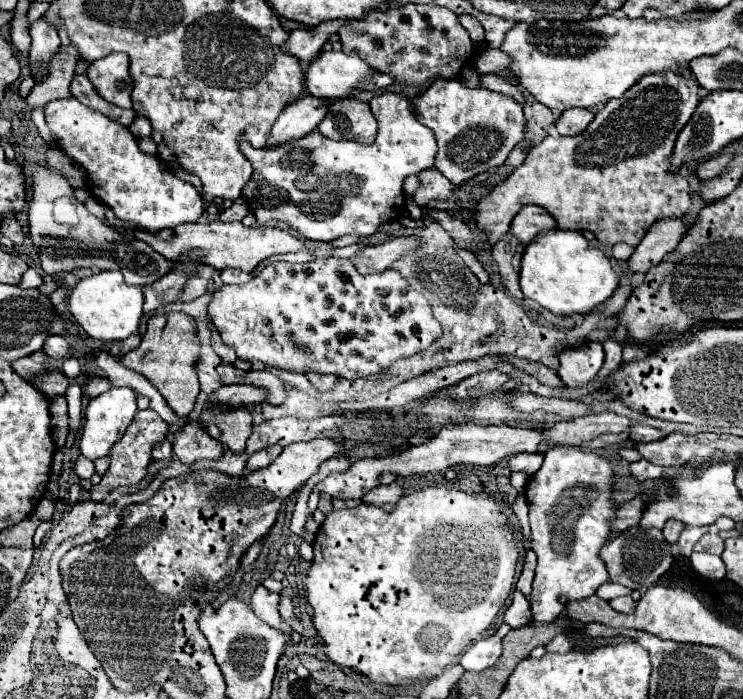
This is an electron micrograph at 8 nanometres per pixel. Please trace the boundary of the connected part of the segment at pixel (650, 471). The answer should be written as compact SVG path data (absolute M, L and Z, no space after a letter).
M645 458L639 460L639 462L629 464L629 470L631 470L631 476L637 478L639 482L645 482L645 480L651 480L651 478L661 478L661 474L663 474L663 466L651 464Z

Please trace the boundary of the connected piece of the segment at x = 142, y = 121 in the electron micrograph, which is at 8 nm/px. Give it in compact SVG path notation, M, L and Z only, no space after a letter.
M135 116L135 120L131 122L129 130L131 130L137 138L151 136L151 124L149 124L149 118L145 118L145 116Z

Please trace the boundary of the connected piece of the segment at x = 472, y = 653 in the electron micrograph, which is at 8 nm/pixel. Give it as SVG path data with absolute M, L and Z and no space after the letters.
M503 624L497 628L497 632L493 636L471 644L471 648L461 656L459 664L471 672L481 672L481 670L491 668L501 656L501 640L507 632L509 630L505 630L505 624Z

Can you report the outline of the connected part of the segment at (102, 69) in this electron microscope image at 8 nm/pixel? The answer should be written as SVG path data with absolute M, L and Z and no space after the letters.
M109 54L101 60L95 60L87 68L89 80L95 84L95 90L111 104L121 108L131 108L131 90L133 80L129 74L129 56L127 54Z

